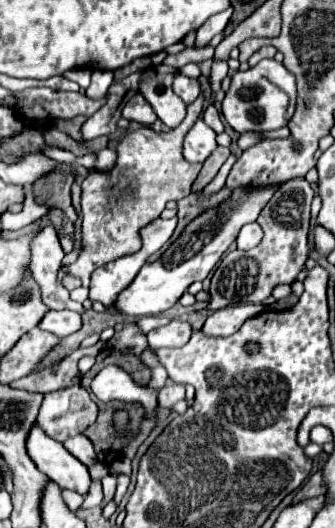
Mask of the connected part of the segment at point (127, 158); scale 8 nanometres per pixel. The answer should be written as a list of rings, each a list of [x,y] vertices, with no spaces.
[[[200,93],[200,97],[194,103],[190,103],[184,121],[168,133],[154,131],[154,129],[144,127],[144,125],[140,129],[128,133],[116,147],[116,151],[118,151],[116,167],[112,167],[110,171],[94,171],[84,179],[84,183],[82,183],[82,249],[80,249],[78,259],[72,265],[66,265],[58,271],[58,281],[62,281],[66,275],[74,275],[74,277],[82,279],[84,287],[88,287],[90,273],[96,267],[102,267],[108,261],[114,261],[122,255],[136,253],[140,249],[140,245],[142,245],[140,235],[138,235],[140,227],[144,227],[152,219],[160,217],[160,213],[164,211],[164,205],[170,199],[184,199],[186,195],[190,195],[190,185],[198,177],[198,171],[202,165],[190,163],[182,157],[182,141],[184,141],[184,135],[188,133],[188,129],[200,117],[202,103],[204,103],[204,93]]]

